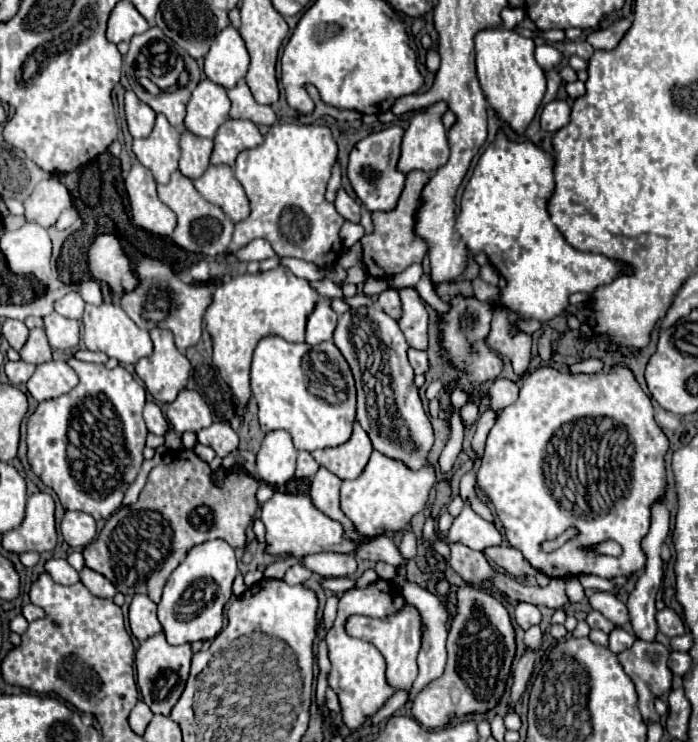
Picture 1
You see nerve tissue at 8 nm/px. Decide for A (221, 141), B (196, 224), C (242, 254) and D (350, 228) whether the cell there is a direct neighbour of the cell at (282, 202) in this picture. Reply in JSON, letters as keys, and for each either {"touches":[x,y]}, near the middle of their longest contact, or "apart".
{"A":{"touches":[249,148]},"B":{"touches":[232,235]},"C":{"touches":[258,238]},"D":{"touches":[340,237]}}

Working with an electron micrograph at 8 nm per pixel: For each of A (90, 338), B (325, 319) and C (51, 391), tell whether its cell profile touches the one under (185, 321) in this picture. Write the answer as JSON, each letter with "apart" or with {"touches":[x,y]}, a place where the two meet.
{"A":{"touches":[131,318]},"B":"apart","C":"apart"}

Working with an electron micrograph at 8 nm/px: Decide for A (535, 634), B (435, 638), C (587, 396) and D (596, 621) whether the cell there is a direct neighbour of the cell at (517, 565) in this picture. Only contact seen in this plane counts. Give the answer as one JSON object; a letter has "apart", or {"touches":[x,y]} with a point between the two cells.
{"A":"apart","B":"apart","C":{"touches":[524,556]},"D":"apart"}

